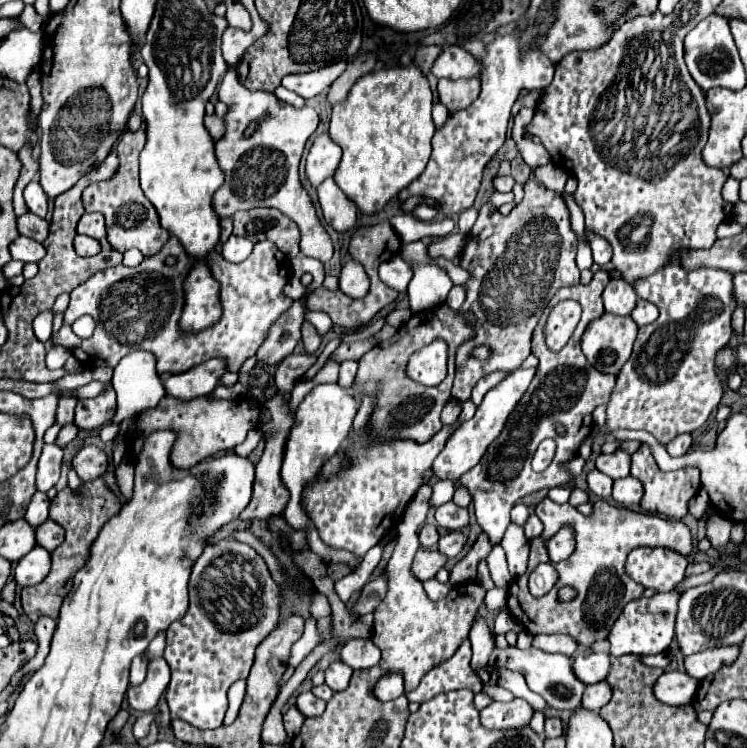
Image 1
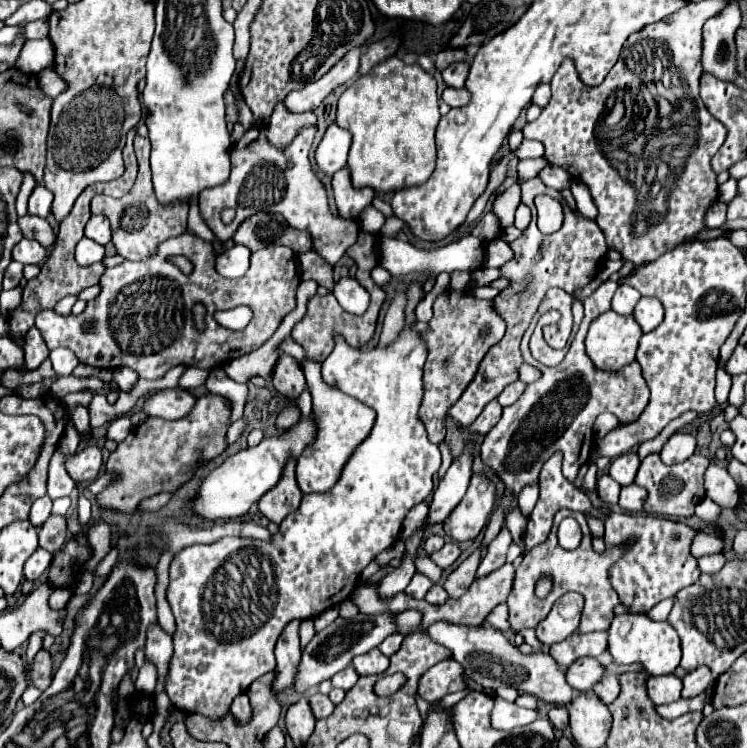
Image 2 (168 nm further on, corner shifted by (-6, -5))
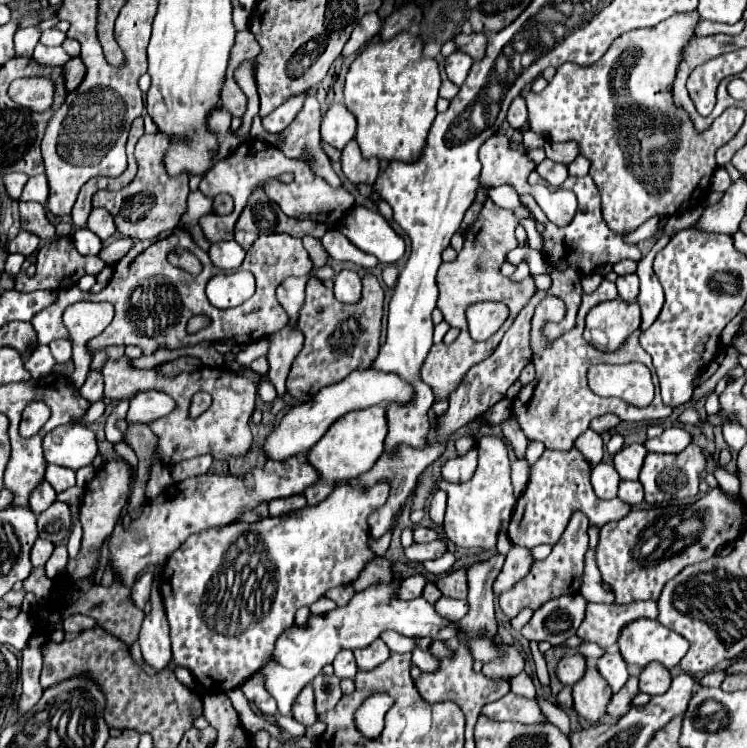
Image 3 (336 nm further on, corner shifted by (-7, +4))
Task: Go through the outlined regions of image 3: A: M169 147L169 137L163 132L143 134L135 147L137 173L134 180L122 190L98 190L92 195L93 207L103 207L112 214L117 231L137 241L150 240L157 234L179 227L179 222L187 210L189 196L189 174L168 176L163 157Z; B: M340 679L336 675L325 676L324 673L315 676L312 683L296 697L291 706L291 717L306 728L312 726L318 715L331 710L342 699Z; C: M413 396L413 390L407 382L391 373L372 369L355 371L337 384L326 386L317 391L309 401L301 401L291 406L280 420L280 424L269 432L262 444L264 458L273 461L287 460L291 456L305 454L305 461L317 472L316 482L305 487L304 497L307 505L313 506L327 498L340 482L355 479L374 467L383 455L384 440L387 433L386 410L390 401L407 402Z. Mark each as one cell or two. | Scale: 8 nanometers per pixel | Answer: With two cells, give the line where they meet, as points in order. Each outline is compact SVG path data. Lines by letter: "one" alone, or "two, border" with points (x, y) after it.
A: one
B: two, border (311, 684), (314, 708), (319, 714)
C: two, border (386, 405), (374, 404), (343, 413), (311, 448), (304, 453)

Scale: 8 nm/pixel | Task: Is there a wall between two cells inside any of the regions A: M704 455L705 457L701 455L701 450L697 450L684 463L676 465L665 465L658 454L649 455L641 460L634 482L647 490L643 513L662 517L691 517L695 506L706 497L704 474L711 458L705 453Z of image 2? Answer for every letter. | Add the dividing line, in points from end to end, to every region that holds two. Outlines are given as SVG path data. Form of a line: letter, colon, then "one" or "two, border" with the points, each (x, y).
A: one

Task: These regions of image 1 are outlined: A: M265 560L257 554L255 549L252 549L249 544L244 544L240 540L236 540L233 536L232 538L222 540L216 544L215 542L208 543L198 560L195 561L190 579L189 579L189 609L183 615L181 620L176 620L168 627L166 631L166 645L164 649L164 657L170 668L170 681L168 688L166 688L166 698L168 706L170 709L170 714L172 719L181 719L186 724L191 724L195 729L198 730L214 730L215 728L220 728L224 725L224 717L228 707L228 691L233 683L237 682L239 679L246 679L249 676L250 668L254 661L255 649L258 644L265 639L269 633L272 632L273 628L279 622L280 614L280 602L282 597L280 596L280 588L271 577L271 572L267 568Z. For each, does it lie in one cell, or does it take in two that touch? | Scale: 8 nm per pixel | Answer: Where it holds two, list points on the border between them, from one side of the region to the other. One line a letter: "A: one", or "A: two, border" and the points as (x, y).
A: one

